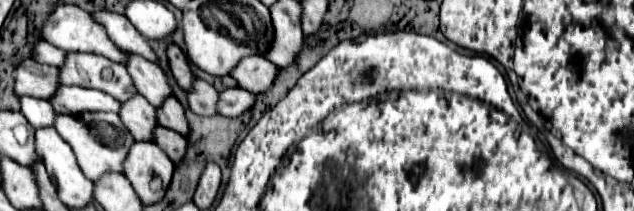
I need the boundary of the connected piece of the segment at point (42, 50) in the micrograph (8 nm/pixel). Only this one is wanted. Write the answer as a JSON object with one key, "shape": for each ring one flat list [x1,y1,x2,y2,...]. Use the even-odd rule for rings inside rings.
{"shape":[[39,41,37,47,35,47,35,55,33,55,35,61,39,63,47,63,47,65,61,65,61,61,65,61,65,51,63,49,57,49,55,45,47,43,47,41]]}

